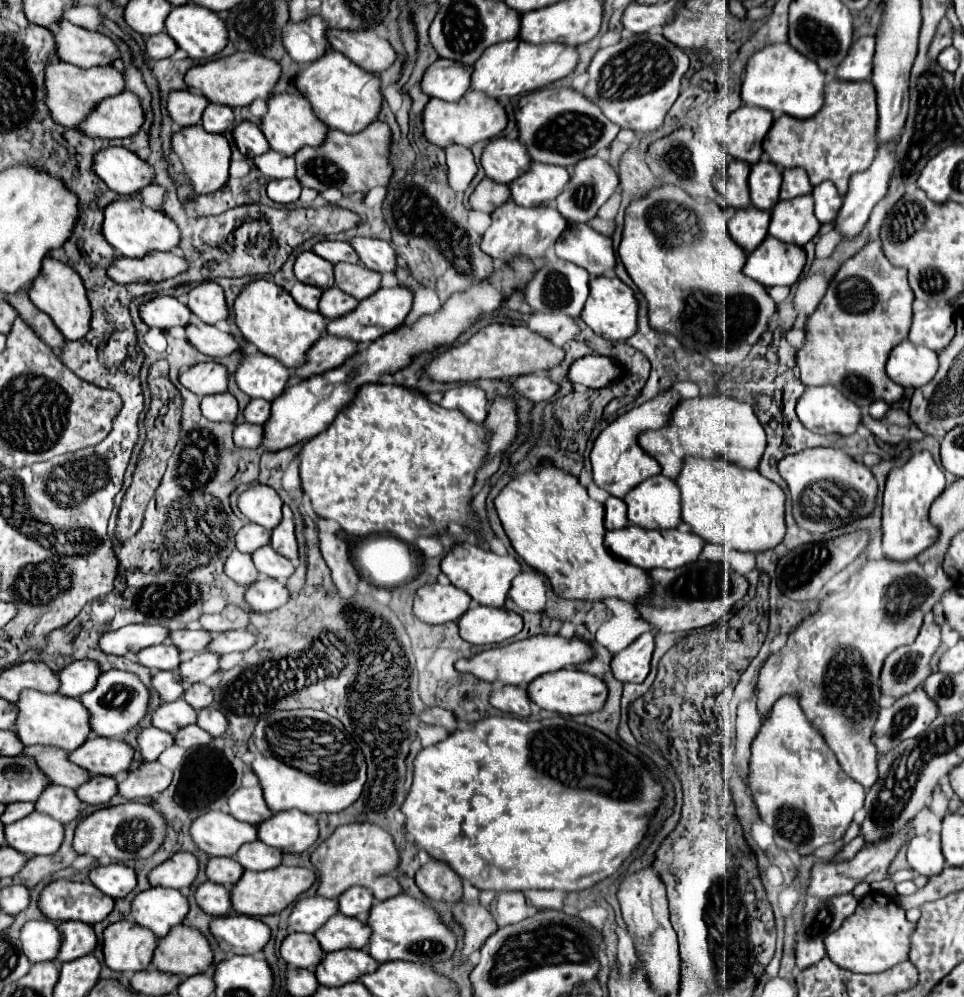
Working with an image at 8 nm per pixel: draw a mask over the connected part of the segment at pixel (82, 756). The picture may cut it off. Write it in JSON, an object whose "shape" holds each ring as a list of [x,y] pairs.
{"shape":[[[90,736],[80,748],[70,752],[70,758],[74,764],[80,764],[80,768],[88,770],[92,776],[116,776],[128,770],[132,754],[134,750],[118,738]]]}

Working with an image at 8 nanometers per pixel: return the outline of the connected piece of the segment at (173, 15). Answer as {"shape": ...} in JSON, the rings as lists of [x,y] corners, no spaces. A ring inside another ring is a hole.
{"shape":[[[192,2],[172,8],[166,18],[166,32],[194,60],[218,54],[228,40],[222,18]]]}

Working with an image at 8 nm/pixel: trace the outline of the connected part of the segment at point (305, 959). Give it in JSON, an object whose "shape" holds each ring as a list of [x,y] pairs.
{"shape":[[[294,932],[284,938],[284,942],[280,946],[280,956],[284,958],[284,962],[288,966],[314,970],[316,964],[322,960],[324,952],[314,934]]]}

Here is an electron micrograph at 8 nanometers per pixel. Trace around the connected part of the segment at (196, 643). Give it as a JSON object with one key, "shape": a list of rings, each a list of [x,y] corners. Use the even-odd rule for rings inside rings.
{"shape":[[[172,630],[168,634],[168,642],[172,642],[178,650],[192,650],[202,652],[206,650],[206,644],[210,642],[210,632],[204,630]]]}

